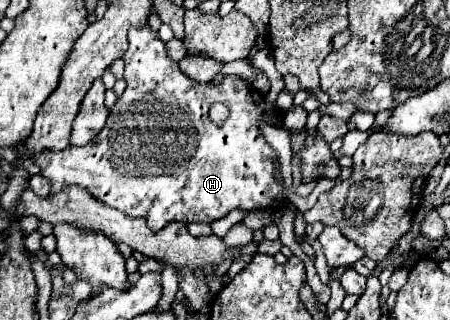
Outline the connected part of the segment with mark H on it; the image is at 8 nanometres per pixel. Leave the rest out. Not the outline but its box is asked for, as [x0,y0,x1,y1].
[29,27,285,231]

